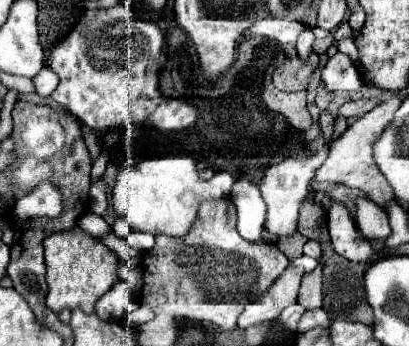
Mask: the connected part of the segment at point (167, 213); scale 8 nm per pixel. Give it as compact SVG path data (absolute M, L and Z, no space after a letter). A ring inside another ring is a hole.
M191 156L151 158L119 172L117 184L113 188L113 208L129 222L133 230L179 238L185 236L195 222L199 204L203 200L229 196L233 182L235 178L229 170L221 170L209 180L199 178L197 162Z

